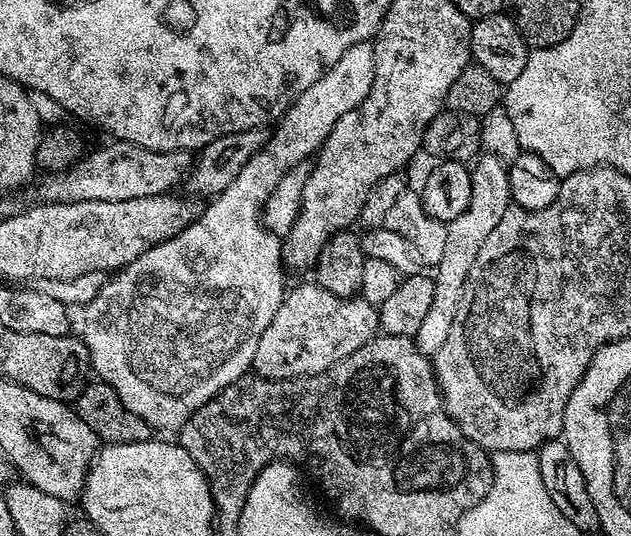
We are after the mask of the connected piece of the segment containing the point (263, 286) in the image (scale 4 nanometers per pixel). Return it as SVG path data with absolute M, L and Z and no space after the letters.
M365 40L356 42L356 46L348 46L348 50L344 50L344 54L340 54L340 62L336 62L324 75L316 78L316 82L312 82L312 86L308 86L308 90L304 90L304 94L300 94L300 98L294 100L281 120L277 121L275 128L278 129L269 133L266 145L242 167L240 174L236 174L236 178L232 178L232 186L228 186L220 195L213 197L207 203L210 205L207 206L203 216L201 213L194 223L188 225L183 232L152 246L144 254L140 254L140 258L136 258L136 262L127 264L125 268L113 273L100 290L98 297L91 304L85 305L86 325L83 326L82 332L80 331L80 336L86 341L90 351L90 367L93 375L108 386L112 386L112 390L116 390L116 394L120 394L120 402L124 402L124 406L128 406L128 410L132 410L132 414L144 418L144 422L148 422L151 429L181 429L182 425L188 422L192 413L200 410L200 406L204 406L220 390L243 379L251 371L256 346L260 343L260 334L264 334L264 330L268 330L268 322L272 322L272 318L276 318L276 310L280 310L280 302L288 291L285 276L287 273L284 271L282 259L283 241L274 232L269 232L265 224L262 223L262 208L266 204L268 194L272 190L276 190L280 178L284 178L284 174L288 174L288 170L295 168L297 164L306 164L322 147L332 126L336 126L336 122L340 118L344 118L344 114L348 114L348 110L360 106L360 102L364 102L364 98L368 98L368 90L372 90L372 78L376 78L376 50L373 43Z

